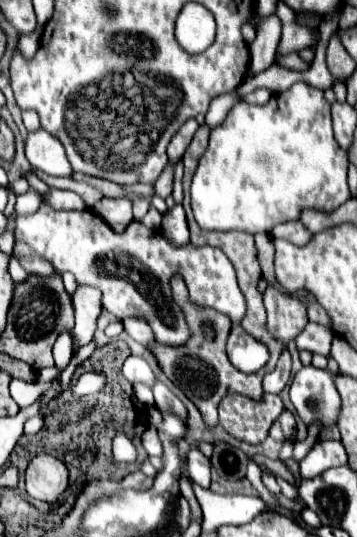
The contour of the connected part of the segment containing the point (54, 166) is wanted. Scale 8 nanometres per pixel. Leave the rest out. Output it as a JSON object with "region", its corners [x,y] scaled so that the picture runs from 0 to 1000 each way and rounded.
{"region":[[[129,242],[78,250],[73,257],[73,294],[84,305],[146,328],[202,328],[202,309],[185,294],[179,272],[168,261]]]}

